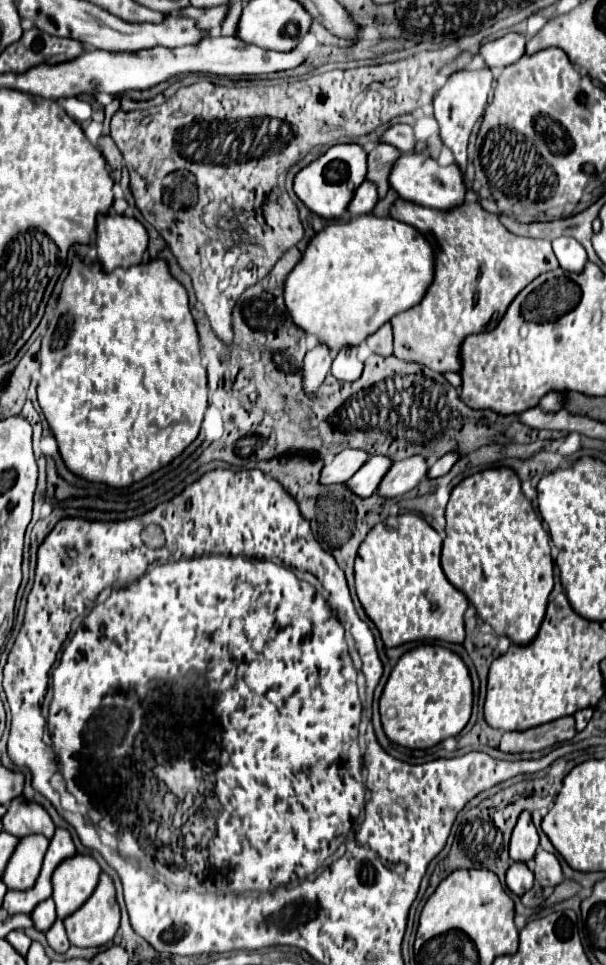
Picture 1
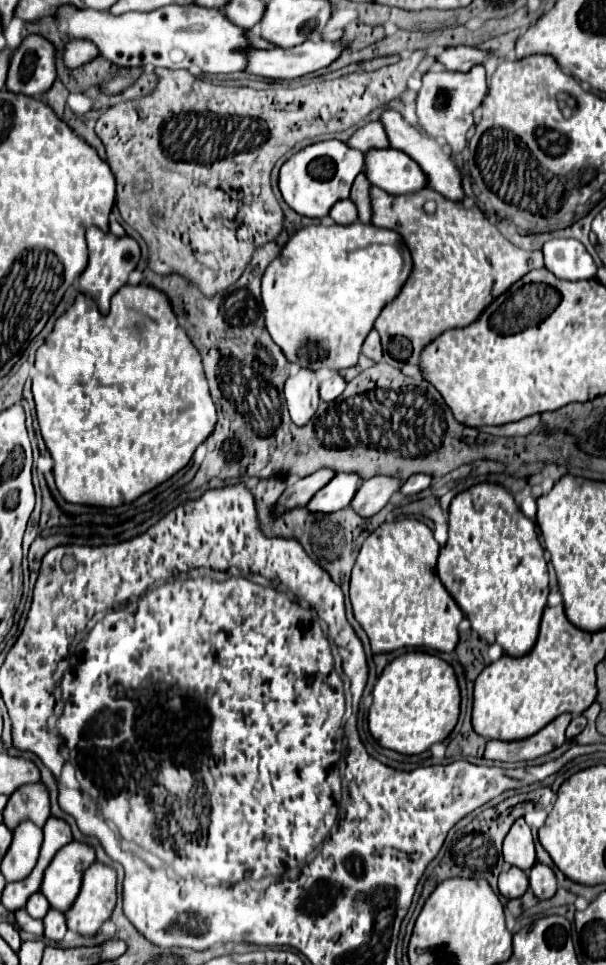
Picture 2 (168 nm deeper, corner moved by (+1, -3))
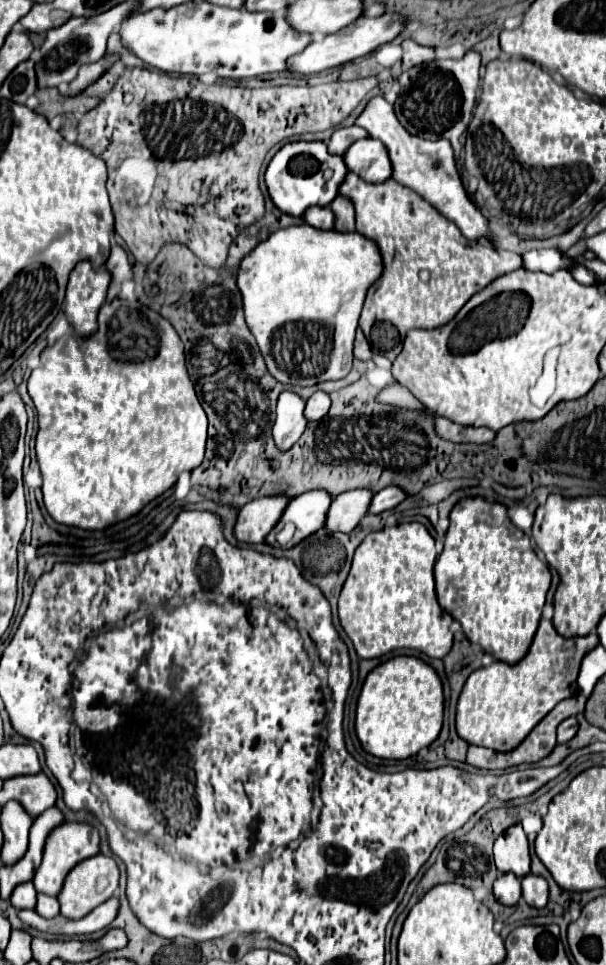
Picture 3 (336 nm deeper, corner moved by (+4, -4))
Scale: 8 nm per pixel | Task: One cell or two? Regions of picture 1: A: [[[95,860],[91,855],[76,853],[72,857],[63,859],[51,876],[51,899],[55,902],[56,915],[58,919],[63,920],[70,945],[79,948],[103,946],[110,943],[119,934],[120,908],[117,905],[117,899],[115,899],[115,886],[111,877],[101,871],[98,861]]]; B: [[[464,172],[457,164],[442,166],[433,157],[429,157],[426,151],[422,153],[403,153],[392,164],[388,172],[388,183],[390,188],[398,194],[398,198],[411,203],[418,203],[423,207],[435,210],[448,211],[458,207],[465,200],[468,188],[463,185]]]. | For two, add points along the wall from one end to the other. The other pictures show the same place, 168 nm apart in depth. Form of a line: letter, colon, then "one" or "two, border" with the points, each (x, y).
A: two, border (101, 871), (91, 894), (64, 920)
B: one

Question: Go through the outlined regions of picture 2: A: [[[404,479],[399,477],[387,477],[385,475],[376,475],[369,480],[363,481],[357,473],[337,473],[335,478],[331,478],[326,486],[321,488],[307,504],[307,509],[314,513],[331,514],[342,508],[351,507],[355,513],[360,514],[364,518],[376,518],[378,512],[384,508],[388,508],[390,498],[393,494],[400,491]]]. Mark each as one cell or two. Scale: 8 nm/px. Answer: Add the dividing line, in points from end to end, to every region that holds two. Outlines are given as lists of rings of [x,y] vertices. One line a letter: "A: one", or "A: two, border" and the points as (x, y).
A: two, border (363, 481), (357, 487), (349, 503), (350, 506)

